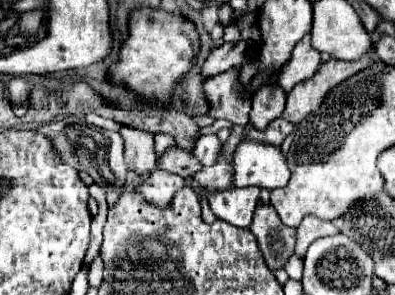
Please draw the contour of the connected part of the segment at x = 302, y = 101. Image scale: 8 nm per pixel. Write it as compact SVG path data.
M368 54L356 62L344 62L344 60L330 60L330 62L322 62L318 72L304 80L298 82L292 92L288 94L288 102L286 108L282 112L282 118L286 118L292 124L302 122L308 114L316 112L324 100L324 96L338 86L340 82L344 82L346 78L350 78L352 74L364 70L366 66L370 66L374 58Z

